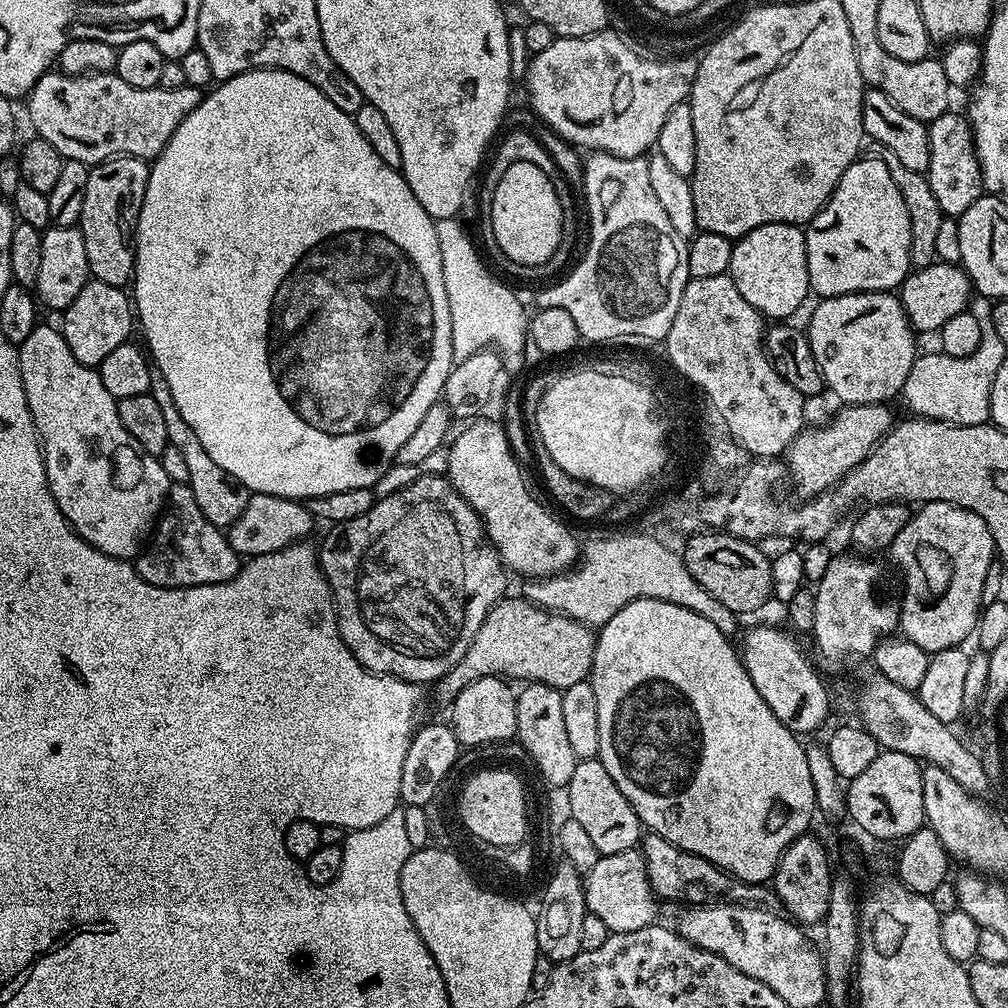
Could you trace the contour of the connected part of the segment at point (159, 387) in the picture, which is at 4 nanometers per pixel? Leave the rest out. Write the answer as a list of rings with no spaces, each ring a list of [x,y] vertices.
[[[157,379],[153,383],[150,395],[158,402],[158,406],[162,406],[162,416],[166,418],[169,444],[182,450],[182,455],[186,458],[187,469],[190,470],[188,483],[192,485],[192,496],[200,503],[202,514],[206,514],[209,522],[215,524],[217,528],[228,529],[231,524],[235,524],[240,519],[240,515],[246,510],[250,495],[248,489],[243,484],[239,484],[229,472],[222,470],[222,466],[218,466],[218,462],[214,462],[214,458],[210,458],[210,454],[206,454],[206,446],[202,446],[202,442],[198,442],[198,434],[194,434],[194,430],[190,430],[186,418],[182,418],[164,380]]]

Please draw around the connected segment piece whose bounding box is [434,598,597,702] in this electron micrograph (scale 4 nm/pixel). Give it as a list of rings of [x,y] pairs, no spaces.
[[[505,598],[488,611],[470,650],[447,672],[435,681],[436,696],[445,702],[455,700],[470,682],[483,676],[499,676],[509,681],[545,684],[561,690],[574,686],[574,682],[589,679],[596,653],[597,633],[591,627],[569,616],[561,616],[541,608],[531,599]]]

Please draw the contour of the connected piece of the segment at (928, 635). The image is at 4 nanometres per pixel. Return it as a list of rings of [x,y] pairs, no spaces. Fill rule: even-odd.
[[[950,502],[921,503],[917,508],[920,509],[909,515],[906,526],[898,530],[898,538],[894,538],[890,555],[904,575],[904,597],[898,603],[899,631],[907,640],[914,642],[914,646],[922,646],[922,650],[931,654],[961,647],[965,643],[963,640],[975,633],[982,611],[982,584],[994,561],[994,545],[986,522],[970,510]]]

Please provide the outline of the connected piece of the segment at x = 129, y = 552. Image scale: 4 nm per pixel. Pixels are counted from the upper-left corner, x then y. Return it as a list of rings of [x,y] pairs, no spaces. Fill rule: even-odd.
[[[44,322],[37,323],[36,328],[30,334],[30,338],[26,338],[20,343],[18,351],[20,353],[20,377],[26,390],[28,408],[32,411],[32,417],[36,422],[36,430],[40,434],[44,450],[44,465],[46,466],[46,474],[48,475],[48,485],[50,486],[52,497],[58,506],[58,510],[62,510],[62,514],[68,519],[73,530],[87,544],[94,545],[97,550],[105,552],[107,556],[113,556],[116,560],[135,561],[136,557],[144,551],[166,507],[168,489],[170,487],[170,481],[166,476],[166,471],[160,465],[159,459],[153,453],[140,447],[133,436],[124,429],[122,418],[118,418],[118,401],[116,397],[110,394],[110,390],[106,390],[106,386],[102,386],[102,378],[95,367],[78,362],[78,358],[74,358],[74,350],[70,350],[64,333],[59,327],[51,328],[50,325],[44,324]]]

